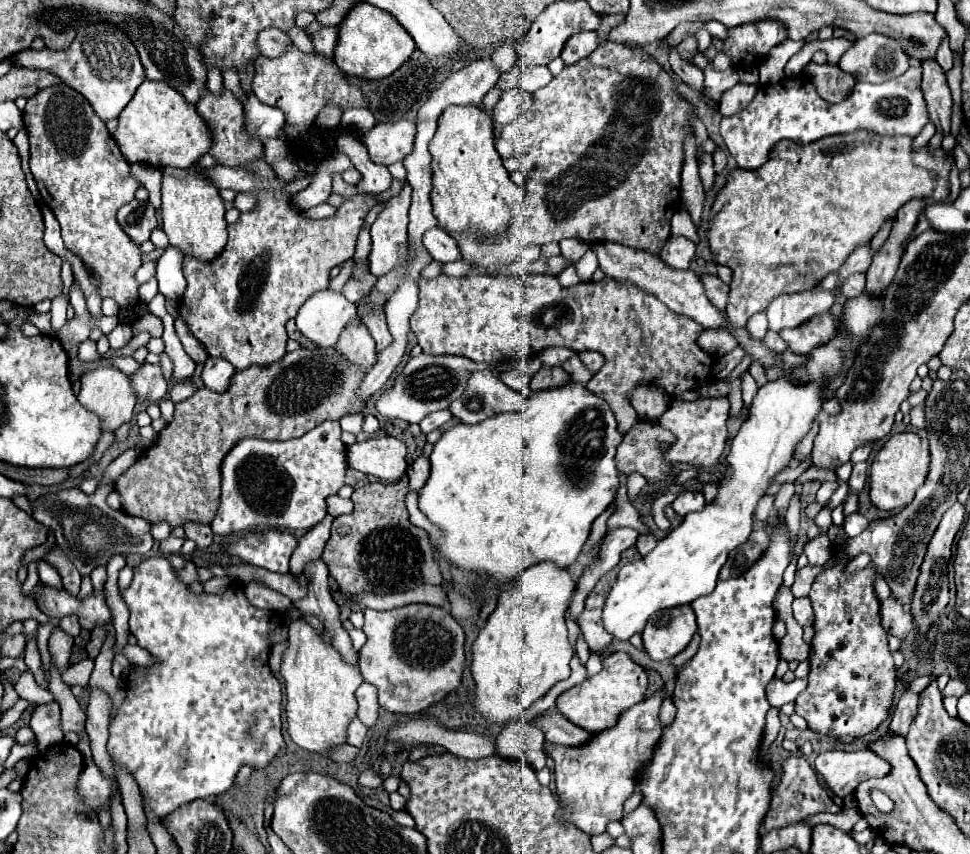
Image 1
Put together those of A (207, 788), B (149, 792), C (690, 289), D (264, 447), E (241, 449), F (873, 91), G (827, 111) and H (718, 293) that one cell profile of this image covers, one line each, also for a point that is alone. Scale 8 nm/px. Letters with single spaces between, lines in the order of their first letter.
A B
C
D E
F G
H

